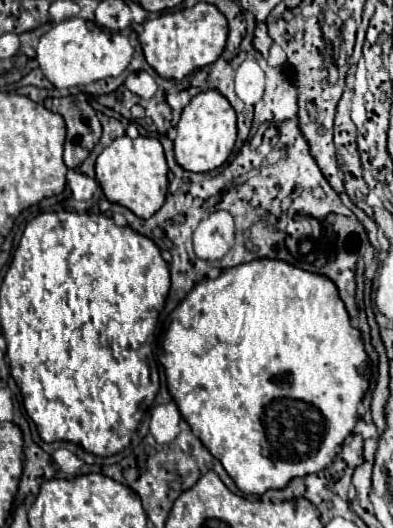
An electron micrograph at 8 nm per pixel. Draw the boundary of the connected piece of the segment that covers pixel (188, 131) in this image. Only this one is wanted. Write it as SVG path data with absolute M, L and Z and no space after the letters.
M215 89L197 93L191 103L183 109L177 123L175 137L175 159L185 171L213 171L227 161L237 139L237 117L229 101Z

